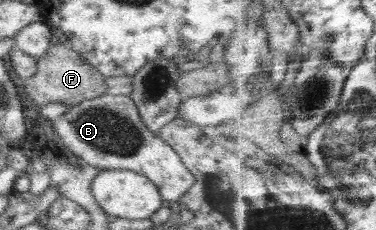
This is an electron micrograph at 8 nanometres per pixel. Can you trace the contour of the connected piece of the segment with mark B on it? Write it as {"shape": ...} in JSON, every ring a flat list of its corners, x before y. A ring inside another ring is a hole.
{"shape":[[103,94,86,99,67,111,52,125,64,147,85,164,99,170,128,170,143,175,160,190,166,204,182,201,195,184,195,177,177,152,143,123,134,101,128,95]]}

